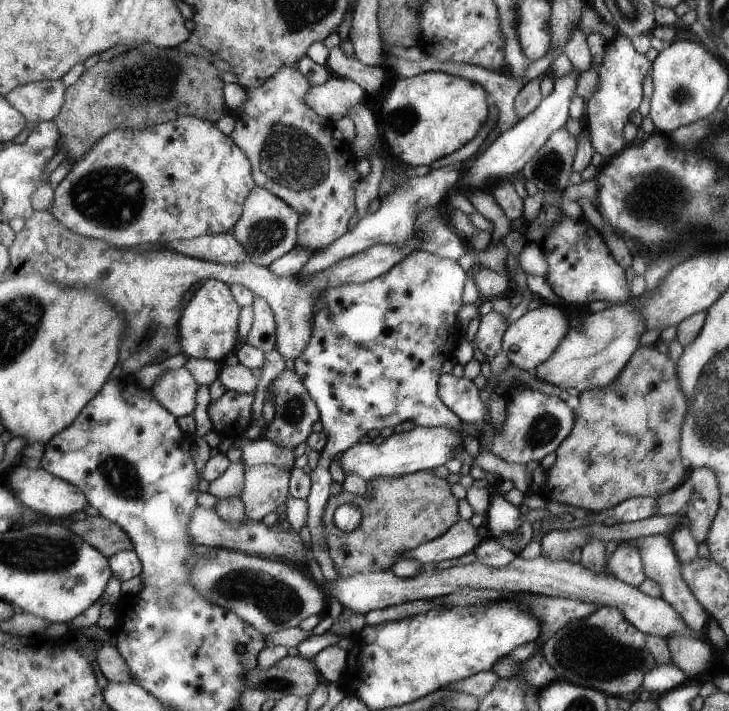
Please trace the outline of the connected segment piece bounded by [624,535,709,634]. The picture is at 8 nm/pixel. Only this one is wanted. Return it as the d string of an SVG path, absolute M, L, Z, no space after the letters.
M650 535L647 537L638 537L632 541L626 540L624 543L632 543L641 550L644 572L648 578L654 579L660 584L663 594L661 598L668 602L668 604L680 614L684 622L693 631L702 634L702 631L705 630L705 626L707 625L709 613L696 600L696 597L691 593L688 585L686 585L686 582L682 579L680 574L681 562L673 548L671 537L668 535Z

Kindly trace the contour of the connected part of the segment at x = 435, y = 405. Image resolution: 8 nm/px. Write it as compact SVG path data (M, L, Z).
M413 250L390 271L368 282L341 284L329 287L316 301L313 311L313 334L303 354L295 360L295 372L308 389L314 404L319 408L319 418L327 436L327 443L319 452L319 462L311 472L311 491L307 498L312 554L321 567L324 578L335 582L339 576L335 563L327 549L323 527L324 505L330 494L332 475L329 471L332 459L360 443L370 430L382 430L388 426L412 420L423 427L445 426L457 429L460 417L449 409L439 397L439 379L442 364L454 359L460 334L456 334L456 314L462 308L462 288L466 272L458 262L432 253Z

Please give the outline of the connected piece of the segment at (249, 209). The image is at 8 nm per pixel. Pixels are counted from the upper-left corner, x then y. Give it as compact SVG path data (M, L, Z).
M256 185L245 201L243 214L239 222L235 224L235 231L232 234L249 252L252 263L268 267L295 247L300 238L300 232L297 232L298 224L299 212L268 189Z

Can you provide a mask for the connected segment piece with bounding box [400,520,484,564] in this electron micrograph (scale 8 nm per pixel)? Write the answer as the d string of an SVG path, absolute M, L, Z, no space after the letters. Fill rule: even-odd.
M460 520L438 539L432 539L400 557L416 559L422 564L442 562L448 558L459 559L468 552L474 552L483 540L469 520Z

